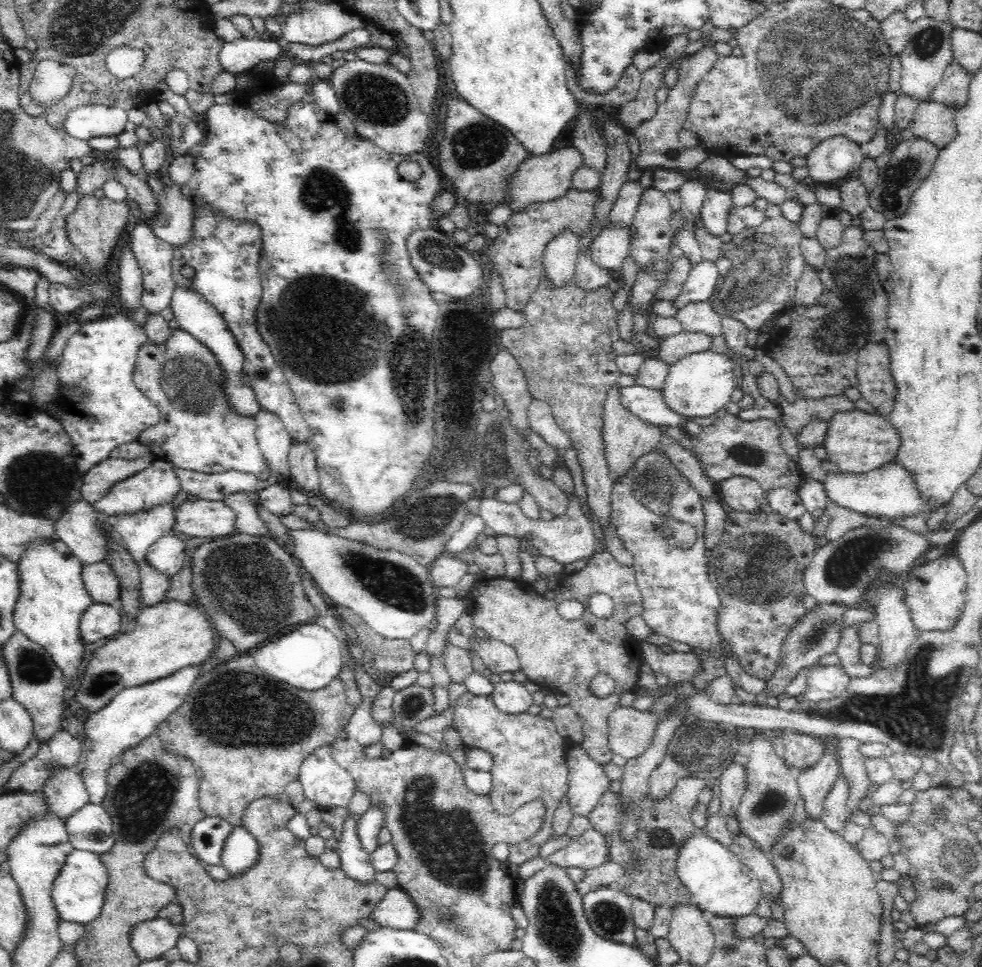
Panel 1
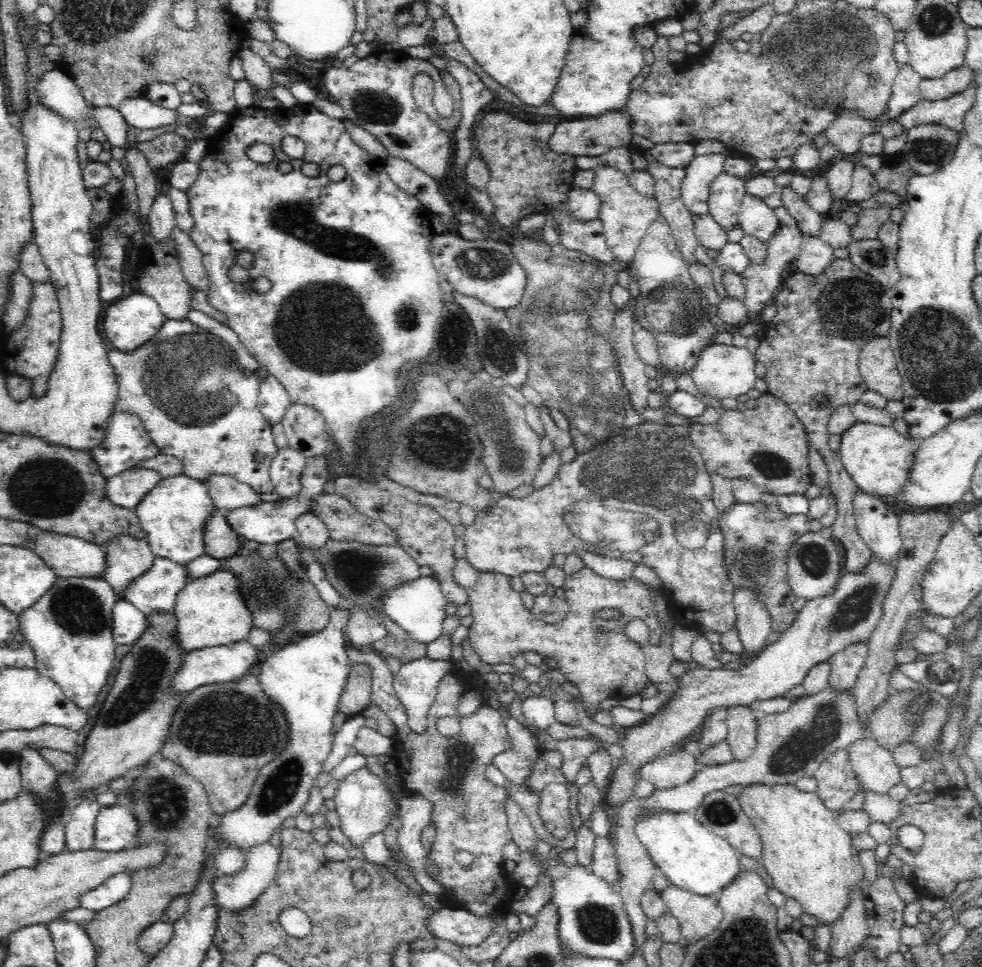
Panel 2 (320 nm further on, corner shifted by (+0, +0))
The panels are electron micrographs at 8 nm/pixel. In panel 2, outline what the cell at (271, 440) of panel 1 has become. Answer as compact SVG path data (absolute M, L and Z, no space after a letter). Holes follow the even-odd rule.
M273 377L261 380L258 393L259 410L270 424L280 424L291 405L286 389Z

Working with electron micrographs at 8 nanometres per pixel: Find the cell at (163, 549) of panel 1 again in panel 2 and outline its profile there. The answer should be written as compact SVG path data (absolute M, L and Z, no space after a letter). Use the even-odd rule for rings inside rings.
M178 474L158 481L133 511L144 534L143 540L155 559L165 559L184 566L198 556L205 555L203 524L212 507L214 504L206 485Z

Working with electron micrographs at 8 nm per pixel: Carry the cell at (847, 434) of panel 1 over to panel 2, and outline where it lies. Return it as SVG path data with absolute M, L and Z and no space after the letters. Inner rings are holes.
M860 422L842 432L838 454L846 473L860 491L878 497L894 496L908 480L911 462L920 444L922 441L911 440L890 425Z

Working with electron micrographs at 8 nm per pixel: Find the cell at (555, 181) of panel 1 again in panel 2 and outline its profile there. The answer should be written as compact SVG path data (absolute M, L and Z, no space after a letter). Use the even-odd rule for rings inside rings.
M625 110L606 112L598 117L573 118L573 120L555 125L547 145L549 151L558 156L576 157L586 163L591 157L606 154L617 146L632 146L630 123L631 120Z

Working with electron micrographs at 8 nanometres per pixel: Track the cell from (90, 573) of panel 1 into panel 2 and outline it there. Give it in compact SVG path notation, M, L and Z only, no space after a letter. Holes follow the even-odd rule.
M155 559L149 570L133 578L117 597L146 615L154 611L171 613L176 595L187 582L183 566Z

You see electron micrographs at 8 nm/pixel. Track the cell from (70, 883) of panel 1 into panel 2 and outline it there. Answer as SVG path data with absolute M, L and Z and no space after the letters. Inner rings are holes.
M119 872L110 875L108 880L104 880L96 888L84 892L78 898L78 903L80 903L81 908L96 914L117 904L120 900L124 900L130 892L130 888L130 877L125 872Z

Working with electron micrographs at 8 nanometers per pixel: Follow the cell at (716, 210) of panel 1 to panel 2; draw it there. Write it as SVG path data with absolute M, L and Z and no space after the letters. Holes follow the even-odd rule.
M725 171L711 182L709 214L725 231L738 226L738 209L746 194L744 179Z

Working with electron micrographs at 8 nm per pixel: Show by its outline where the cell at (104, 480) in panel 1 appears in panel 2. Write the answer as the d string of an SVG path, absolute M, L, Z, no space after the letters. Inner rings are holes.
M134 467L133 469L120 472L120 474L106 479L103 495L114 506L133 511L134 507L143 499L143 496L152 490L160 480L162 478L155 471Z

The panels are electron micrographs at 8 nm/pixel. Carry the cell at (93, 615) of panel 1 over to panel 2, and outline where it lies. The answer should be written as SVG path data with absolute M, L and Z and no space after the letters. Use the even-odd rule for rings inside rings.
M119 599L113 606L111 623L114 642L117 645L132 644L144 632L147 615L129 602Z

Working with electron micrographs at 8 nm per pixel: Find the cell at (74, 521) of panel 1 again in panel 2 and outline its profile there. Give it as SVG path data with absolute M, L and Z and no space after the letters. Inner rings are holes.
M119 534L101 546L104 551L103 571L106 579L118 594L133 578L149 570L155 560L142 537Z

